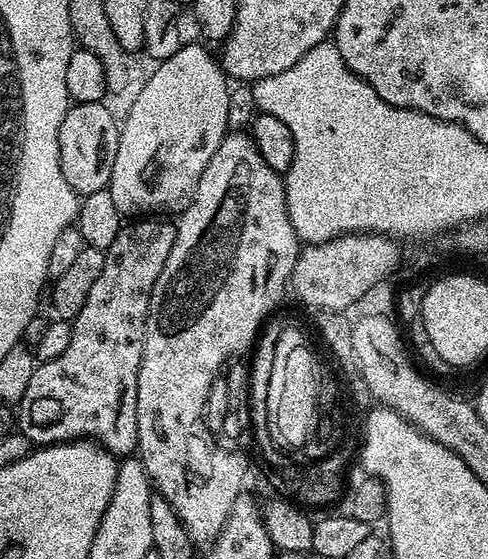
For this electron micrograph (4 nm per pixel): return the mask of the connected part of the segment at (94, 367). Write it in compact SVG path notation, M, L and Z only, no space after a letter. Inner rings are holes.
M170 219L131 221L134 221L131 225L130 222L123 224L116 239L112 239L112 247L104 251L104 271L100 271L100 279L96 279L92 291L88 291L88 299L84 299L80 315L74 317L72 339L64 355L56 355L56 359L35 364L32 379L28 379L28 387L16 403L17 432L24 434L35 446L89 439L97 441L119 459L137 450L136 387L144 351L146 316L152 287L156 287L156 279L160 271L164 271L164 263L168 263L168 255L172 251L172 243L176 243L178 231L175 222Z

